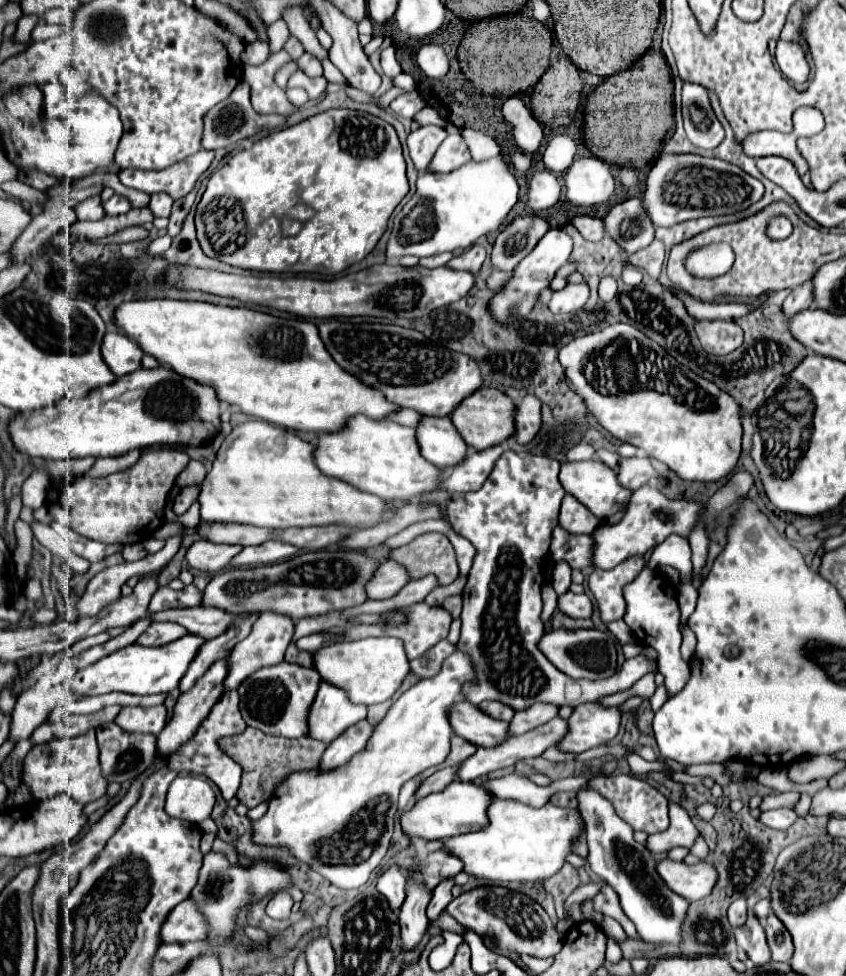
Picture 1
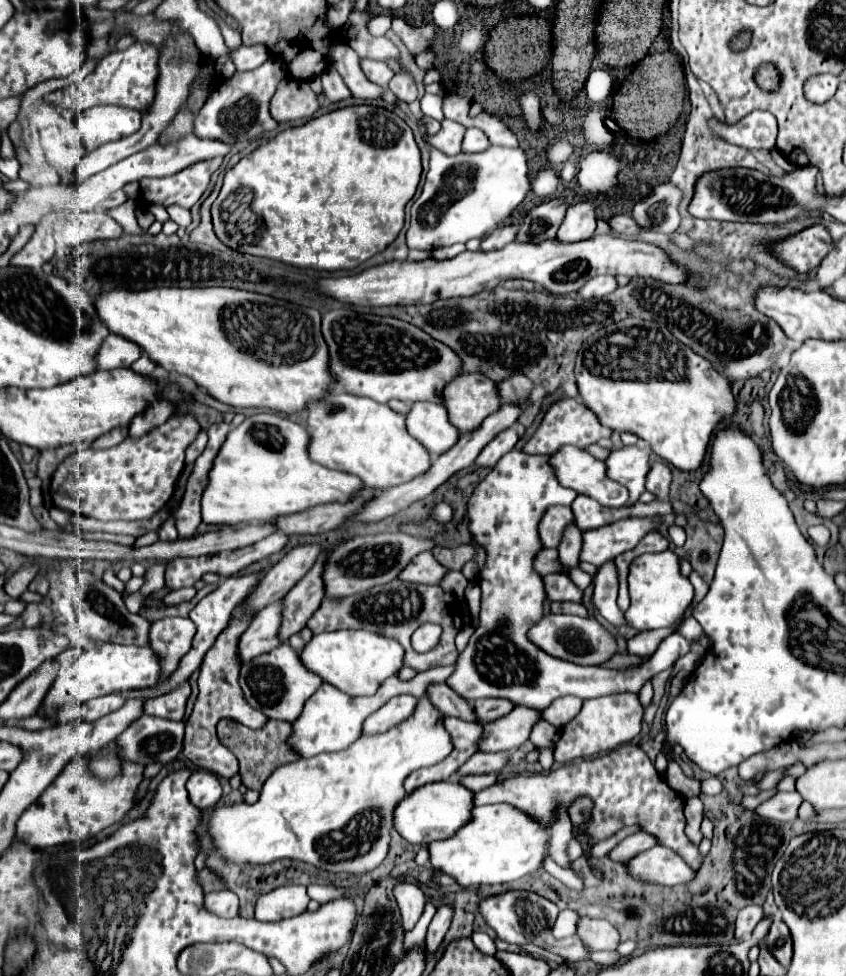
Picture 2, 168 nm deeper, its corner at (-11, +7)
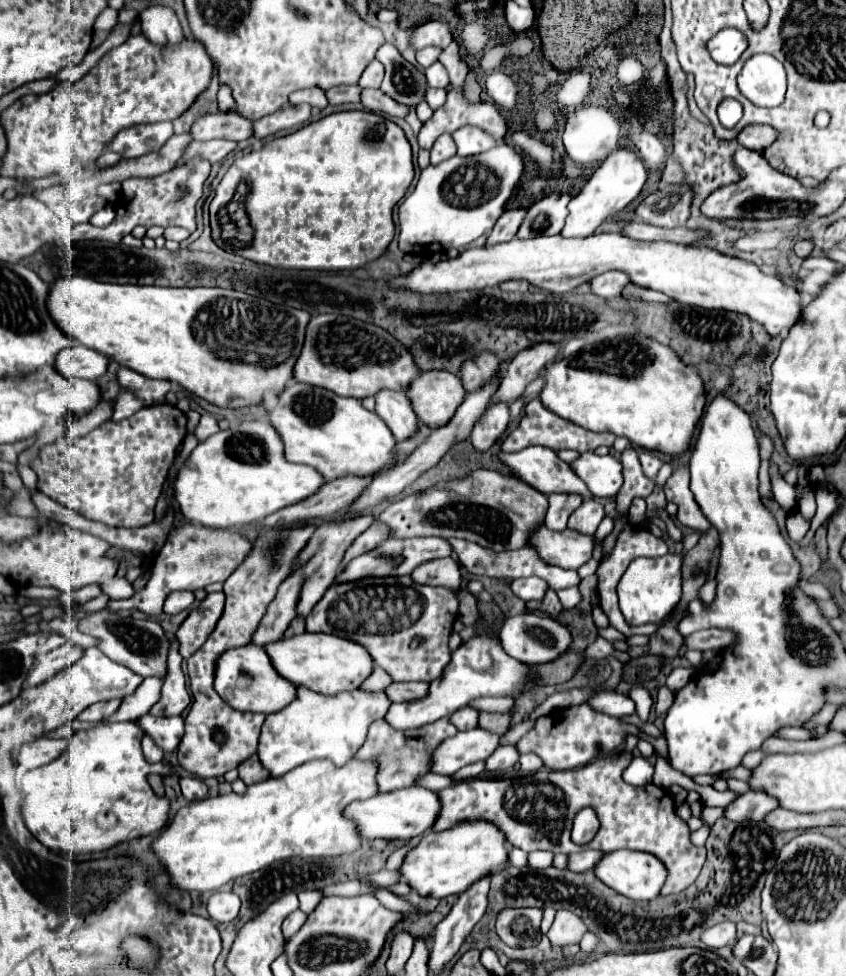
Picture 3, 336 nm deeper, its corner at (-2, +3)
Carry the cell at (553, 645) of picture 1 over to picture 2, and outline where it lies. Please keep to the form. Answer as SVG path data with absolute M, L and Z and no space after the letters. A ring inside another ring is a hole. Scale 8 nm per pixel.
M545 614L543 620L529 630L529 638L533 644L537 644L547 654L567 660L567 662L573 662L573 664L581 664L581 666L601 666L607 660L611 660L613 654L617 654L615 636L609 630L605 630L595 618Z

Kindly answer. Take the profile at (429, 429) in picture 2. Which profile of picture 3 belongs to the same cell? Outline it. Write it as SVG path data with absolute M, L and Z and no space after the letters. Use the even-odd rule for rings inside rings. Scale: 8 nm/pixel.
M382 390L376 392L374 398L376 398L376 414L386 422L396 440L410 438L422 426L422 422L414 416L410 400L406 398L404 392Z

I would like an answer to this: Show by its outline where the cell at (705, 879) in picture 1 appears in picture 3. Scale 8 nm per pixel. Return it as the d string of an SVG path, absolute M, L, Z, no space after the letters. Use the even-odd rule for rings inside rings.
M616 850L610 854L604 854L602 860L594 866L594 874L612 890L618 894L630 898L630 900L652 900L658 896L664 880L666 880L666 868L658 858L654 858L648 852L638 850Z

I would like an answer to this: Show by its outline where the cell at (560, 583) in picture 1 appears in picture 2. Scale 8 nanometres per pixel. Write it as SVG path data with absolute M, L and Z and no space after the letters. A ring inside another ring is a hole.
M571 526L565 530L563 534L563 540L559 544L559 560L561 564L569 570L577 568L579 566L579 552L581 552L581 546L583 546L583 540L581 540L581 530L577 526Z

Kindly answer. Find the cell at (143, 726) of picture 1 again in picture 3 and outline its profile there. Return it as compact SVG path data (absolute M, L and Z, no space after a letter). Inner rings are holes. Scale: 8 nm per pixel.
M174 640L168 652L168 676L162 684L160 700L150 708L152 716L178 716L190 704L180 662L182 662L182 656L178 652L178 640Z

